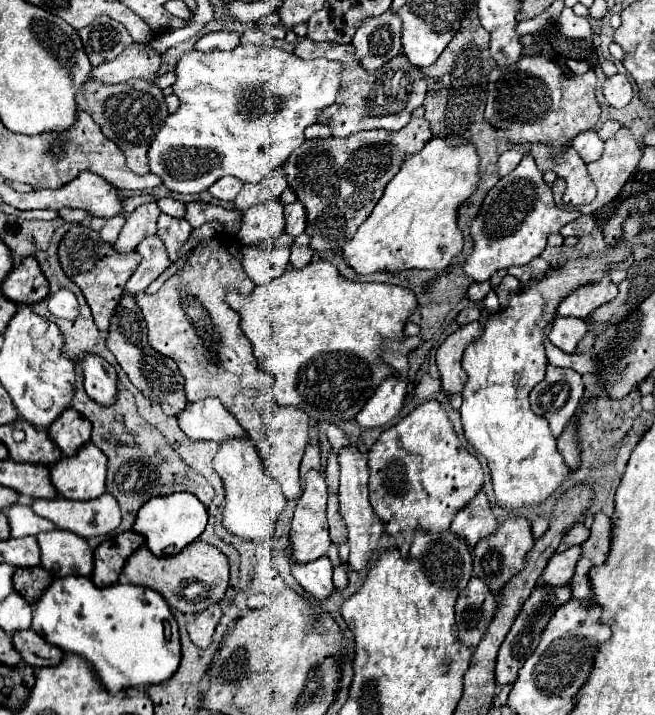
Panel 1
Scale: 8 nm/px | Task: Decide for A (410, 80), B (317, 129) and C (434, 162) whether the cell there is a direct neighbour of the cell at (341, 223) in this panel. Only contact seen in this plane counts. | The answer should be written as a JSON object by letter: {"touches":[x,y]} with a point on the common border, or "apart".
{"A":{"touches":[371,129]},"B":{"touches":[318,138]},"C":{"touches":[384,190]}}

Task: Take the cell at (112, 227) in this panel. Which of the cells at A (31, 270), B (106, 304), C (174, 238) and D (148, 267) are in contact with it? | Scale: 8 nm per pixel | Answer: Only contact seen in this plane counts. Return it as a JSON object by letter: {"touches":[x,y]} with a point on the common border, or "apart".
{"A":"apart","B":{"touches":[98,234]},"C":"apart","D":"apart"}

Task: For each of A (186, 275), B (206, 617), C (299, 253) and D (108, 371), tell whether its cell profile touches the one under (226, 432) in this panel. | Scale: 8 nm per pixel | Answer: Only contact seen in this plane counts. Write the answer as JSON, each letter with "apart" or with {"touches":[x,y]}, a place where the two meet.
{"A":{"touches":[228,409]},"B":"apart","C":"apart","D":"apart"}

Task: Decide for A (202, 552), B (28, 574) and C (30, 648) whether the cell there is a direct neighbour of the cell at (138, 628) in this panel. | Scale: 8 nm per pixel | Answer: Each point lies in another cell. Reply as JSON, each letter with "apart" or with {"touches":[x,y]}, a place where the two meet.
{"A":{"touches":[156,591]},"B":{"touches":[42,592]},"C":{"touches":[46,640]}}

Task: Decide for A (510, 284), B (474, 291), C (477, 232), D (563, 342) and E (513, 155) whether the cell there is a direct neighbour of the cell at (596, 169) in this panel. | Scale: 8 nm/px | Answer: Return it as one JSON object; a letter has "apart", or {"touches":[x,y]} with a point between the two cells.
{"A":"apart","B":"apart","C":{"touches":[577,210]},"D":"apart","E":"apart"}

